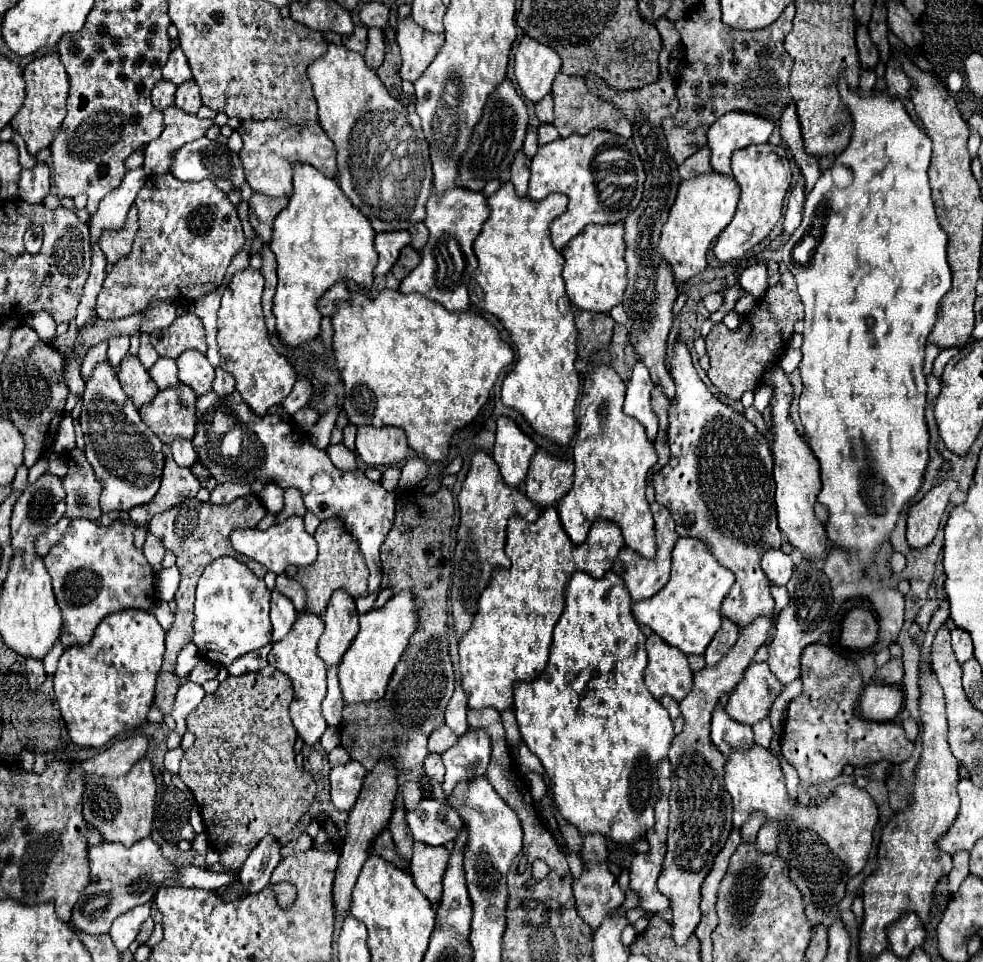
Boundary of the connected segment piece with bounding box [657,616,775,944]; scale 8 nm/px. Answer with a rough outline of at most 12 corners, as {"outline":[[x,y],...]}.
{"outline":[[759,616],[679,702],[657,888],[673,940],[701,920],[701,882],[731,834],[711,714],[771,640]]}

